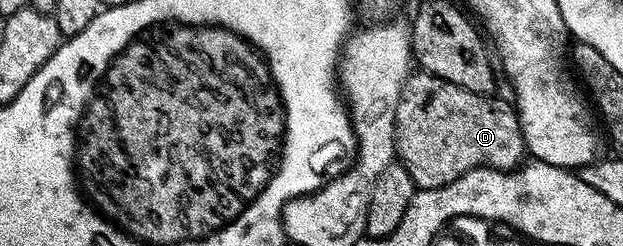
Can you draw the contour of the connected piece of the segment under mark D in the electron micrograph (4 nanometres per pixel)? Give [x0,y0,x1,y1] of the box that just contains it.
[395,71,525,189]

